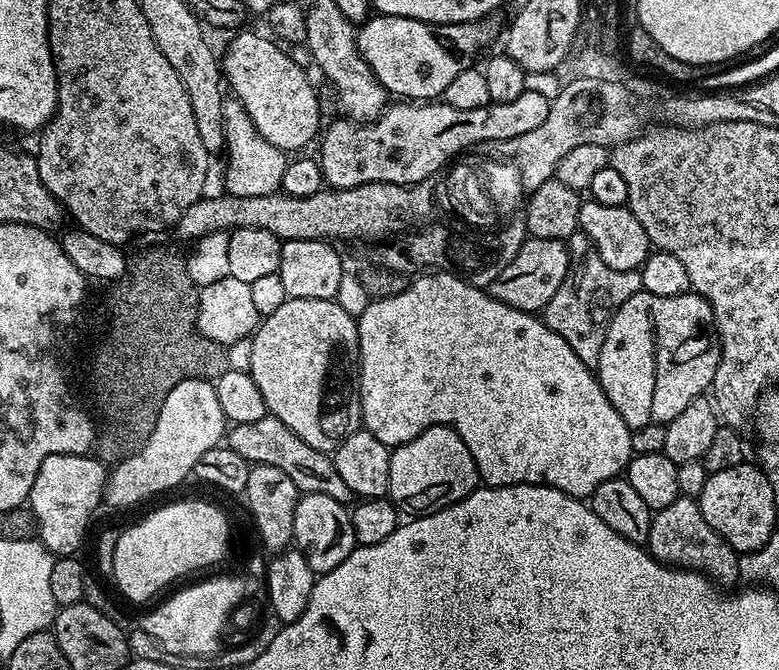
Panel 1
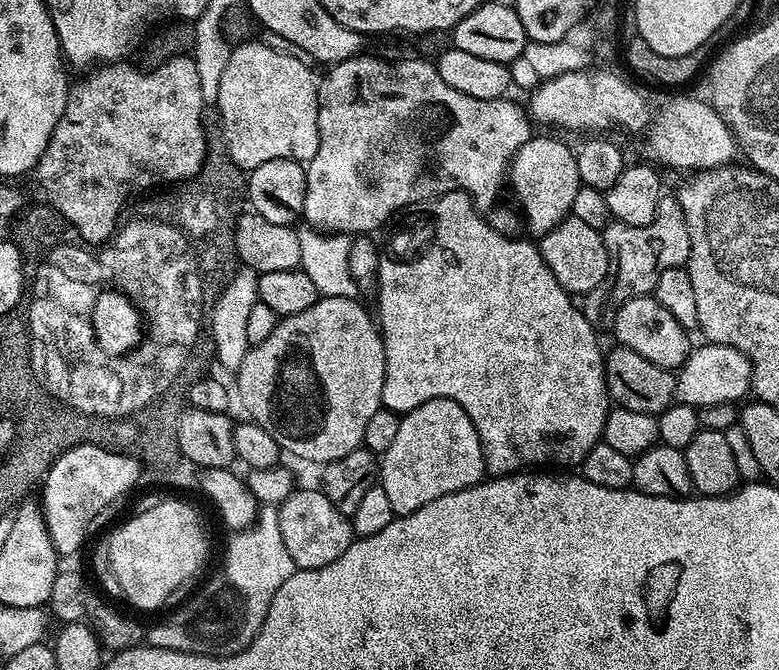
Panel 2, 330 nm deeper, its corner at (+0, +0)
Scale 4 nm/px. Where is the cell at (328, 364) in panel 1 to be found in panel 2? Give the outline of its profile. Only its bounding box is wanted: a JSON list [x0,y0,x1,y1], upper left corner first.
[234,296,386,466]

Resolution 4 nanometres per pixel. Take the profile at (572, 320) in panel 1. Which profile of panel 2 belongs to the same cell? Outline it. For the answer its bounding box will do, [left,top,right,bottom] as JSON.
[583,195,690,330]

